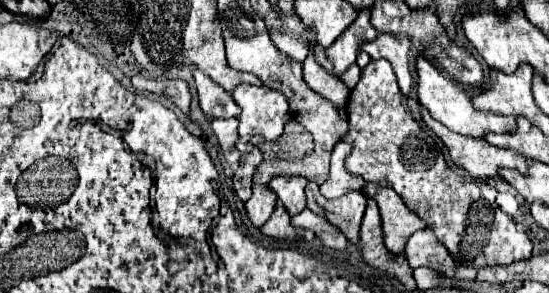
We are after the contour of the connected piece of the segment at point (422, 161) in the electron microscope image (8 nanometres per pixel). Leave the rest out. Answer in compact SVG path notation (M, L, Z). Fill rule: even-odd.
M371 60L361 70L361 80L355 90L351 90L345 110L349 132L343 136L343 142L353 146L345 168L355 176L363 176L365 182L395 188L405 204L431 226L457 264L485 268L513 264L531 256L533 244L529 236L519 232L513 218L503 214L497 206L495 186L487 180L473 180L451 170L443 160L443 152L405 110L395 72L387 60Z

